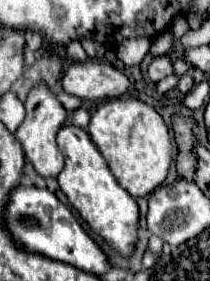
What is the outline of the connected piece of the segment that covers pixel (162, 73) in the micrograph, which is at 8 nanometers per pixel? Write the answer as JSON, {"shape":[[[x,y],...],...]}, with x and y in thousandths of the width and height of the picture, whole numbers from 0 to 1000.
{"shape":[[[729,203],[719,224],[700,231],[700,267],[719,288],[767,288],[776,274],[814,267],[824,260],[824,238],[814,238],[814,217],[805,203]]]}

